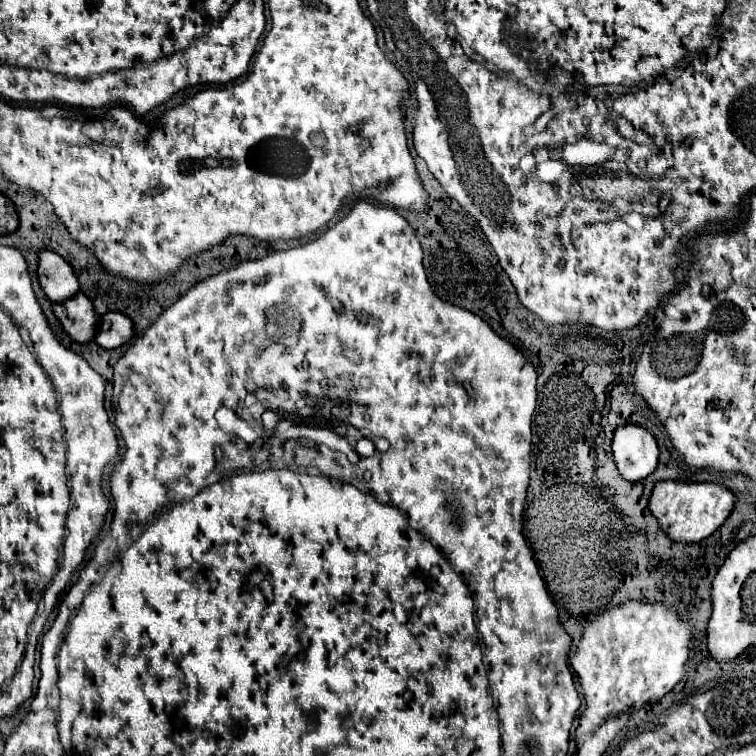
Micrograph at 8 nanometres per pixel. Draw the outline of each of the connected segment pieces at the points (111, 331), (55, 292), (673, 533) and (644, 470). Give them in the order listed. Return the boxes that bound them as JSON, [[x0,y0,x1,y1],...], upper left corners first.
[[96,311,134,349],[38,251,80,303],[650,481,736,543],[612,423,660,481]]

